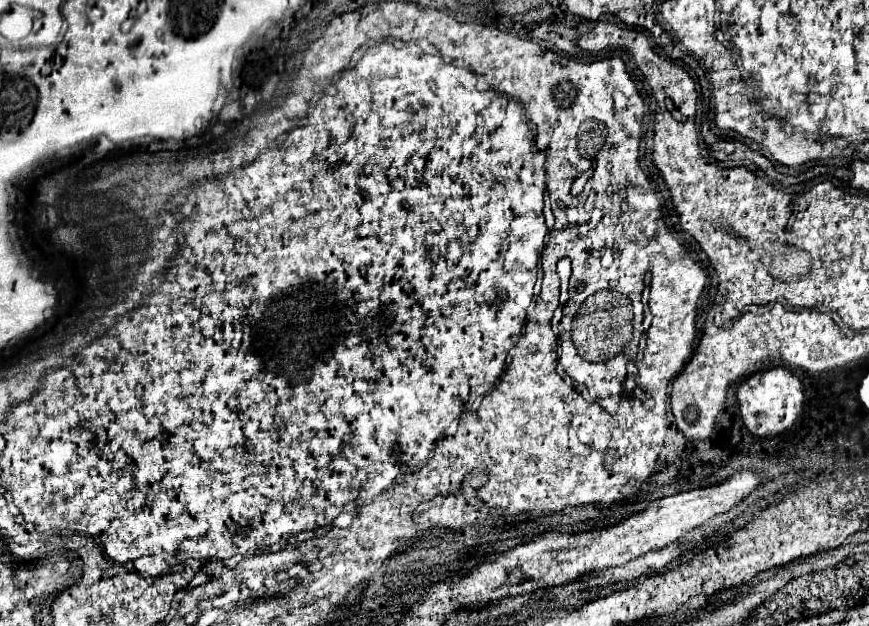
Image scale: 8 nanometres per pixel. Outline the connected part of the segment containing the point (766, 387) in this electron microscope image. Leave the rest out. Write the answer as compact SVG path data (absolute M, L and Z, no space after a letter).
M772 368L750 376L738 388L738 404L740 404L742 420L754 436L774 438L790 430L800 420L804 410L804 388L802 388L802 382L796 376L792 376L788 370Z

